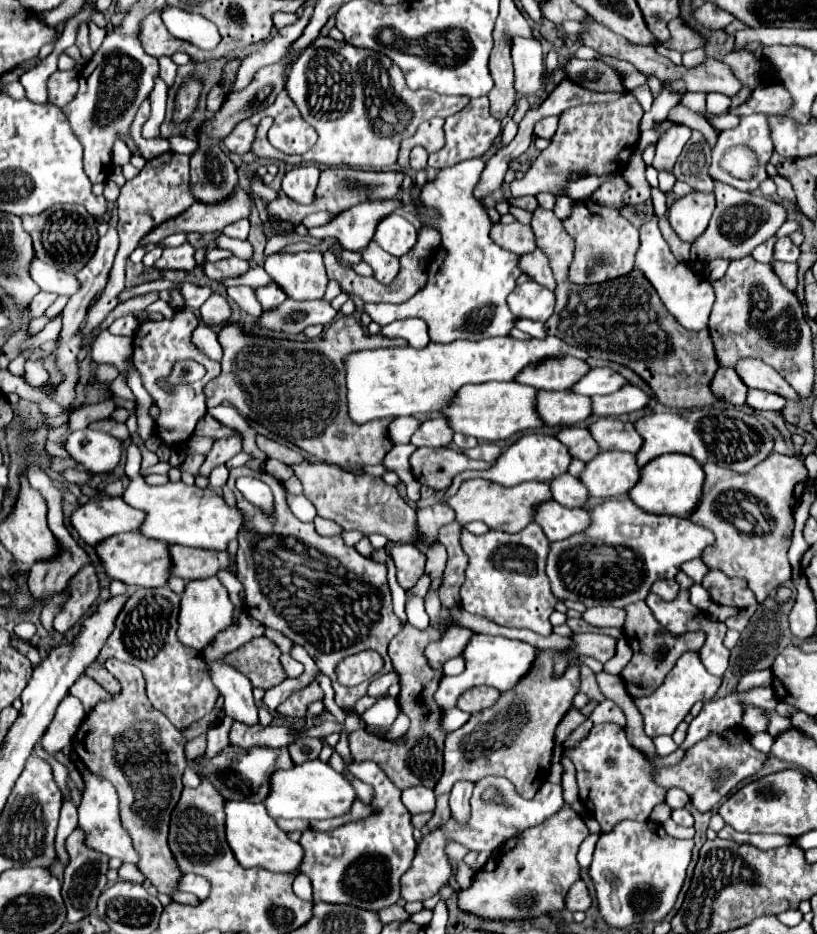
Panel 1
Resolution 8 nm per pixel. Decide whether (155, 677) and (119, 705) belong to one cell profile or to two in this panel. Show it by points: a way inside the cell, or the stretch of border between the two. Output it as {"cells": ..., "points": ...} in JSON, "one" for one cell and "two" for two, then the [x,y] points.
{"cells":"two","points":[[115,659],[120,660],[120,662],[133,664],[142,671],[150,704],[168,718]]}

